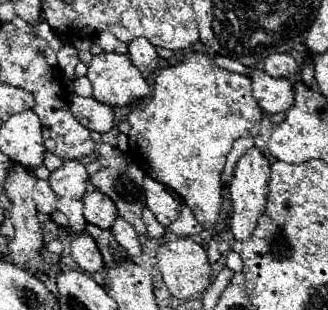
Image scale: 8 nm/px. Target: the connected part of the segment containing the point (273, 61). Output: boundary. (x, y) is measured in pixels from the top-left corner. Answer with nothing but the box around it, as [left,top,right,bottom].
[263,52,297,76]

